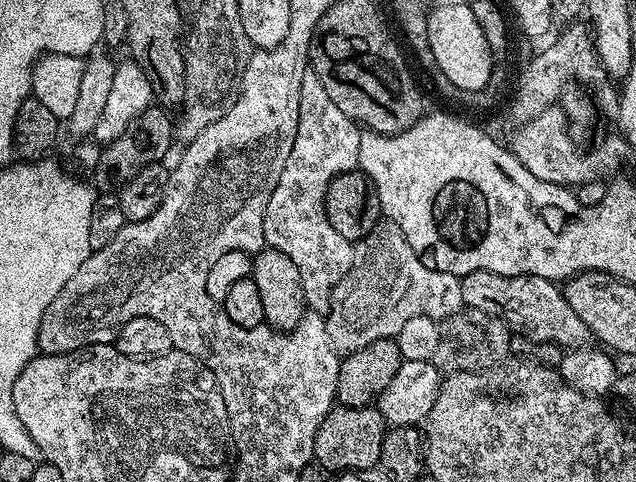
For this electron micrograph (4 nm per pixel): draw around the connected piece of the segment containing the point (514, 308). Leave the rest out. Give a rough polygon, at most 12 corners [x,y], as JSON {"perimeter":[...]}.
{"perimeter":[[474,271],[469,309],[493,313],[532,341],[584,347],[590,334],[561,286]]}

